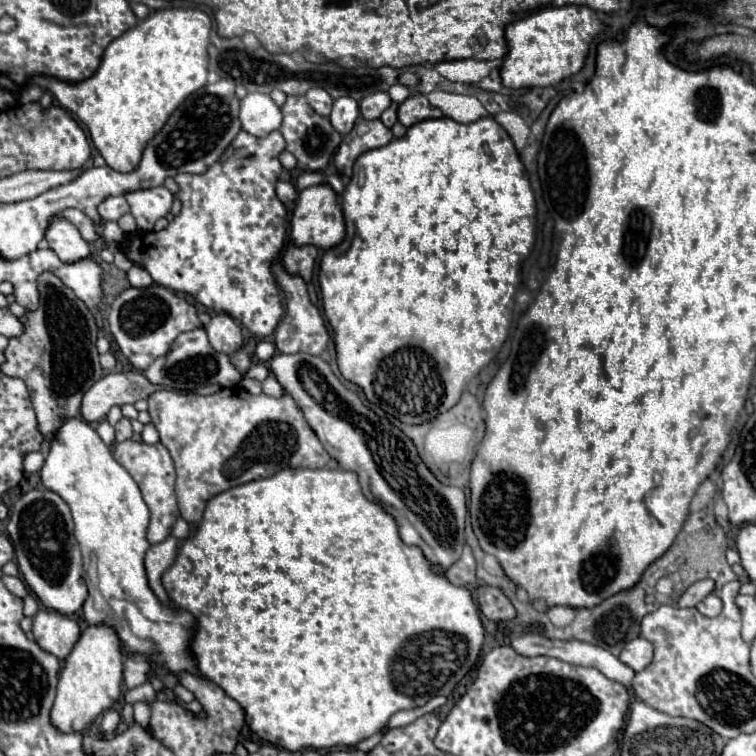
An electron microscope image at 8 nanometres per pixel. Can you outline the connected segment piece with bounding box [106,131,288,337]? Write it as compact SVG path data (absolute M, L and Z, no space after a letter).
M240 131L222 157L210 165L206 173L178 173L174 177L180 187L178 197L182 201L182 209L166 229L134 231L122 241L106 241L106 245L120 249L134 265L144 267L158 285L192 297L210 313L214 311L232 315L256 337L272 335L284 313L280 291L270 273L272 261L278 259L278 253L286 243L288 213L284 203L276 197L276 183L282 173L278 153L284 151L284 147L286 145L280 131L274 131L268 137L250 137L250 133Z

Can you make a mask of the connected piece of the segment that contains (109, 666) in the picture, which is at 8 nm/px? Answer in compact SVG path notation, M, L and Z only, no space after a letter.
M88 625L70 655L64 661L58 695L52 707L52 723L62 733L82 731L86 733L88 725L96 721L106 709L114 707L114 703L122 695L122 641L112 625Z

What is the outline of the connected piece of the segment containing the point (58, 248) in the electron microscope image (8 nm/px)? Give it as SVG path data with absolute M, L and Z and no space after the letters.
M54 217L46 231L46 241L64 263L76 263L90 257L90 245L82 239L78 229L74 229L74 225L62 217Z

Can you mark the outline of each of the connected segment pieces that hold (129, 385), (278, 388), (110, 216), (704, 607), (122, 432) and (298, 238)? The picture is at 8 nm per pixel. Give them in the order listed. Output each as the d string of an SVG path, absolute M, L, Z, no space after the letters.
M140 371L108 373L88 389L82 401L82 417L88 423L96 423L106 417L110 407L148 399L158 389L160 385L150 383Z
M268 375L268 377L262 381L262 389L264 389L266 395L276 397L276 399L280 399L280 397L284 395L284 389L282 389L282 385L276 381L274 375Z
M112 195L106 197L100 205L98 205L98 213L102 217L102 221L118 221L124 213L130 211L130 205L126 203L124 195Z
M710 593L704 601L700 601L700 603L696 605L696 609L698 609L702 615L706 615L706 617L718 617L718 615L722 613L722 601L720 601L718 595Z
M122 417L122 419L114 425L114 429L116 429L116 441L118 441L118 443L132 437L132 425L130 425L130 419L126 419L126 417Z
M328 183L312 185L298 193L298 201L290 221L290 237L296 245L316 245L322 249L330 249L342 241L344 229L346 225L344 225L344 215L342 215L338 197Z

